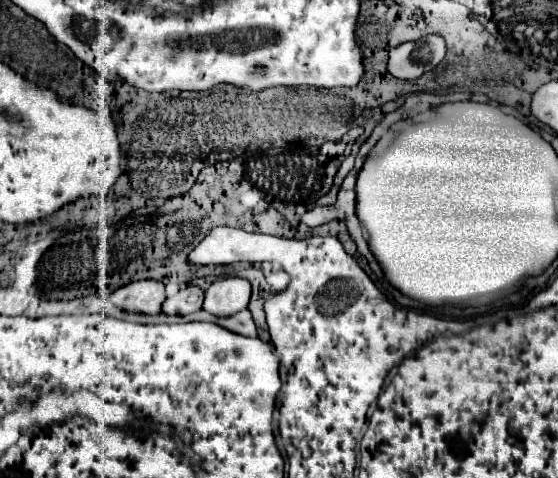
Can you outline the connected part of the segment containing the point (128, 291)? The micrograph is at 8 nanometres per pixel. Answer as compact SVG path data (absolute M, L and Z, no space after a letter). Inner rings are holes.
M140 279L140 281L132 281L132 283L116 289L108 299L110 299L110 303L114 303L120 309L154 315L154 313L162 311L166 293L164 293L162 281Z

